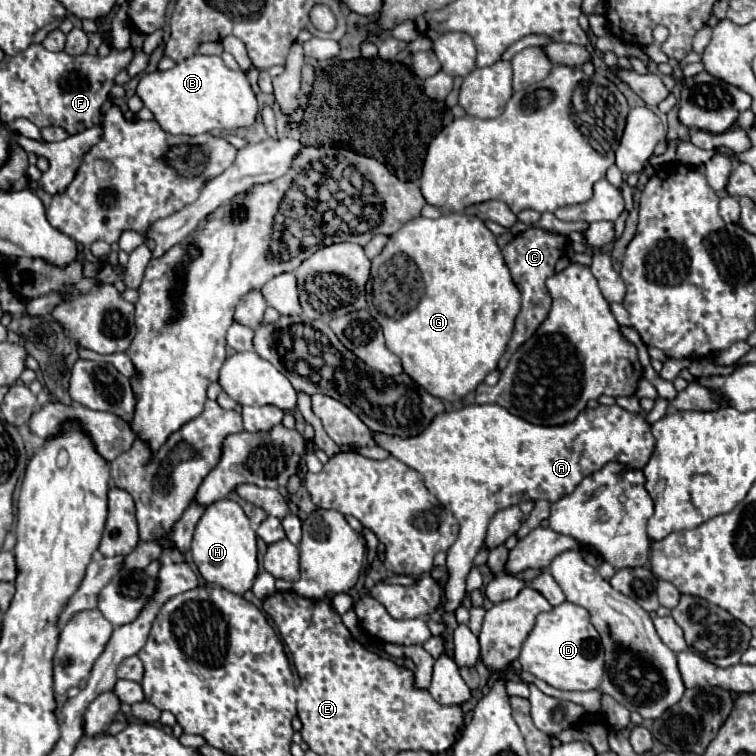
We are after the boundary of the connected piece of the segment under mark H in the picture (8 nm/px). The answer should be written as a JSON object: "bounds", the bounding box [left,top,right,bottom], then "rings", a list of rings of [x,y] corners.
{"bounds":[191,499,257,595],"rings":[[[221,499],[205,509],[205,515],[195,527],[191,555],[201,577],[235,595],[245,595],[257,577],[257,535],[239,503]]]}

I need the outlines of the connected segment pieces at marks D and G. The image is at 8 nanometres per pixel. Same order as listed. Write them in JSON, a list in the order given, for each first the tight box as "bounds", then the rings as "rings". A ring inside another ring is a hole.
[{"bounds":[519,601,603,691],"rings":[[[569,601],[553,607],[547,613],[539,613],[523,643],[519,663],[525,671],[561,691],[597,689],[603,673],[603,649],[599,643],[599,633],[589,621],[589,613]]]},{"bounds":[367,213,521,401],"rings":[[[447,213],[439,219],[417,217],[393,233],[383,251],[371,259],[367,307],[383,327],[385,343],[403,365],[403,371],[427,393],[443,401],[459,401],[475,391],[497,367],[521,309],[521,295],[513,285],[495,235],[479,217]]]}]

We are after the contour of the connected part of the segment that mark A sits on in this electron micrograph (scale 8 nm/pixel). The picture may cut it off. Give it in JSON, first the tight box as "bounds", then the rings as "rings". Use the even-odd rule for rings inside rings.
{"bounds":[373,405,655,613],"rings":[[[469,405],[435,415],[423,433],[415,437],[401,439],[397,435],[373,433],[373,439],[395,459],[419,471],[429,493],[461,521],[459,537],[447,551],[449,579],[443,587],[443,609],[447,613],[463,605],[467,575],[477,551],[485,543],[487,525],[497,509],[517,505],[525,499],[557,501],[571,493],[583,477],[603,469],[607,461],[643,469],[655,447],[645,415],[629,413],[619,405],[585,409],[573,425],[559,427],[531,425],[499,405]]]}

